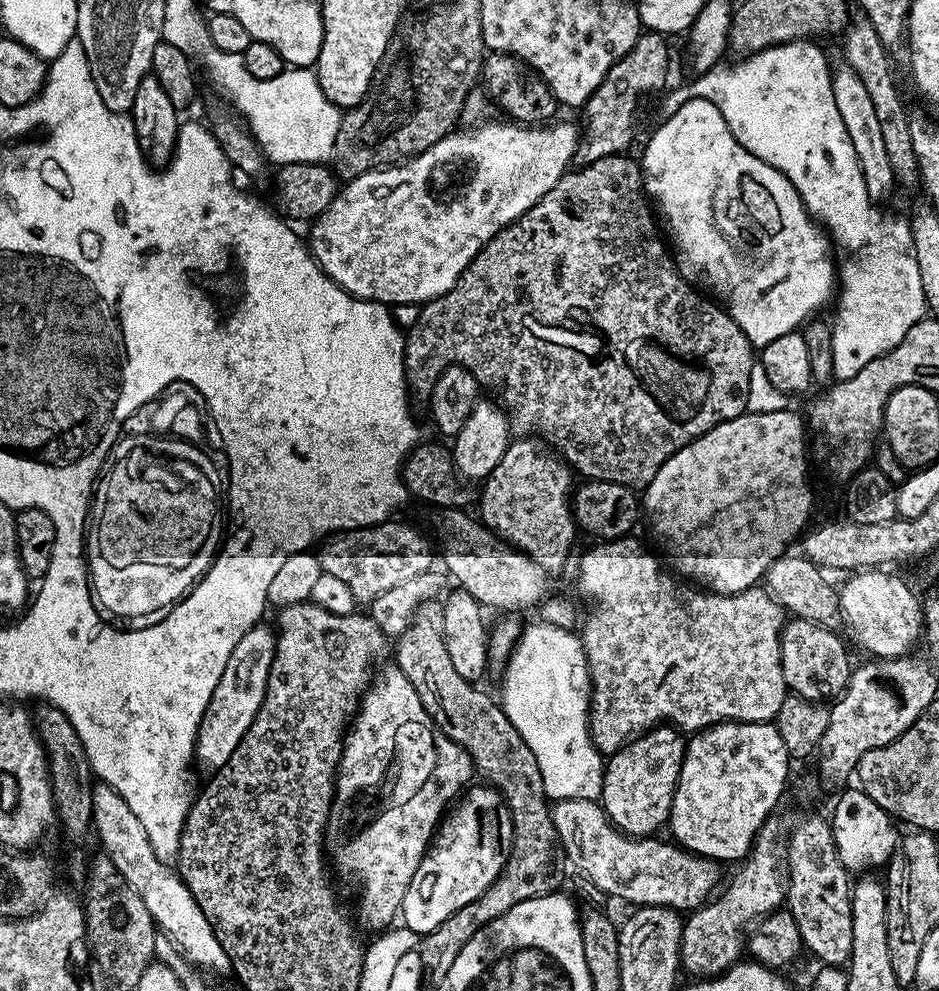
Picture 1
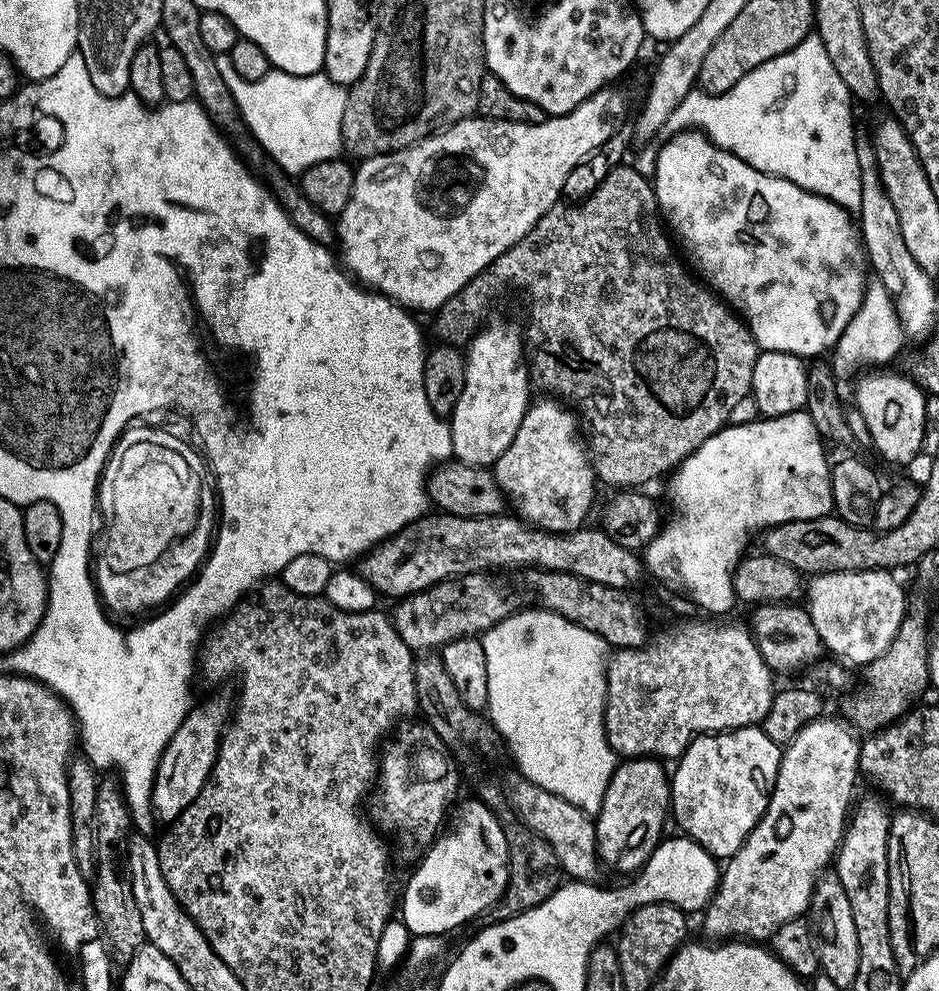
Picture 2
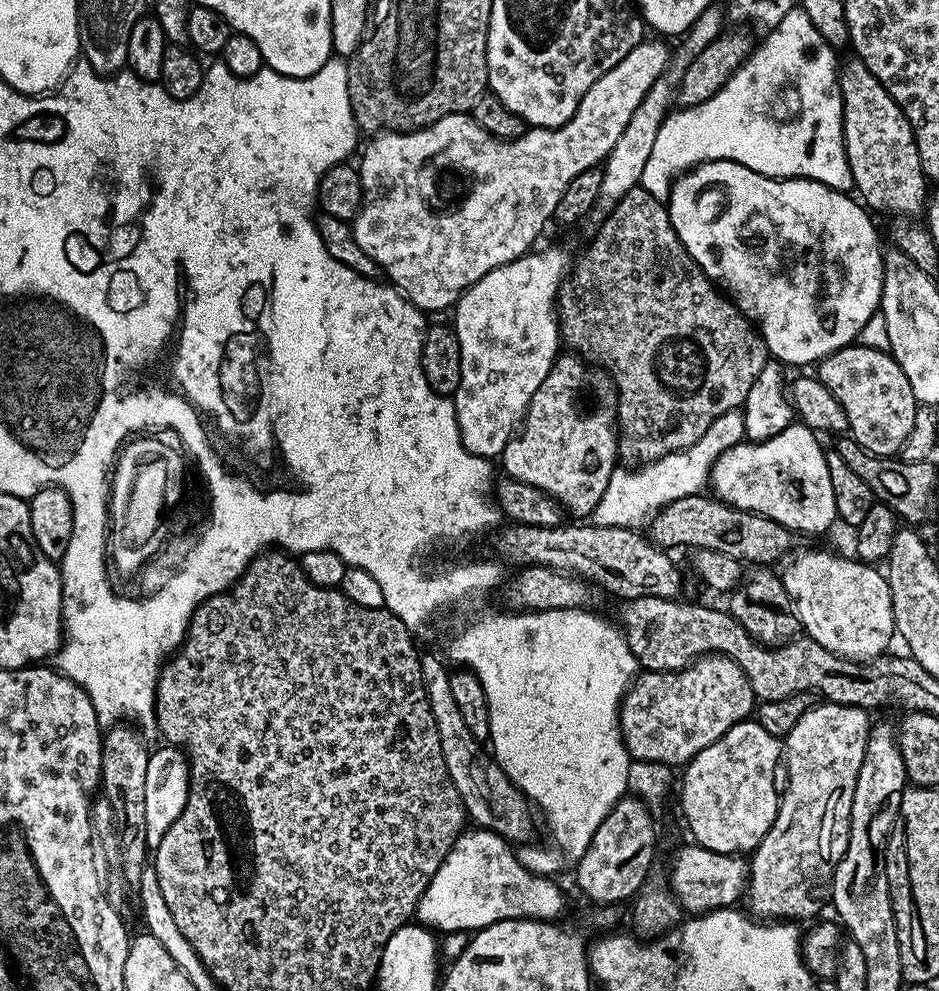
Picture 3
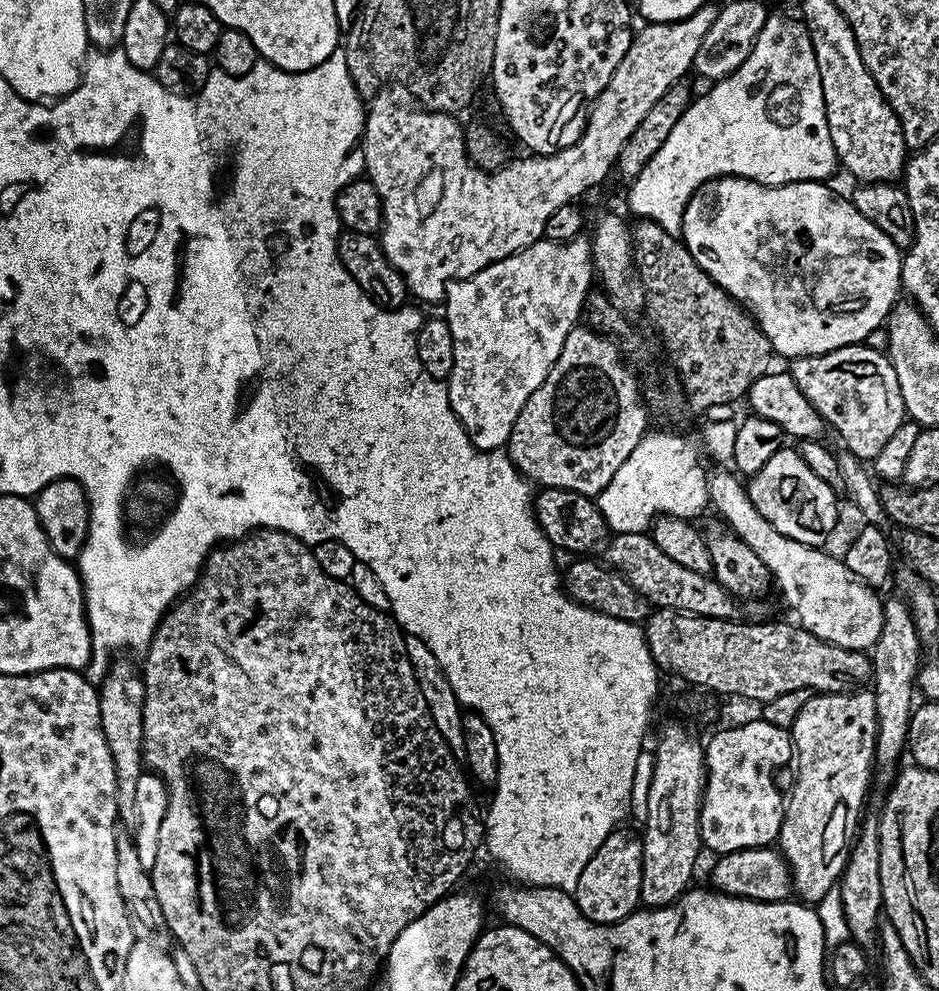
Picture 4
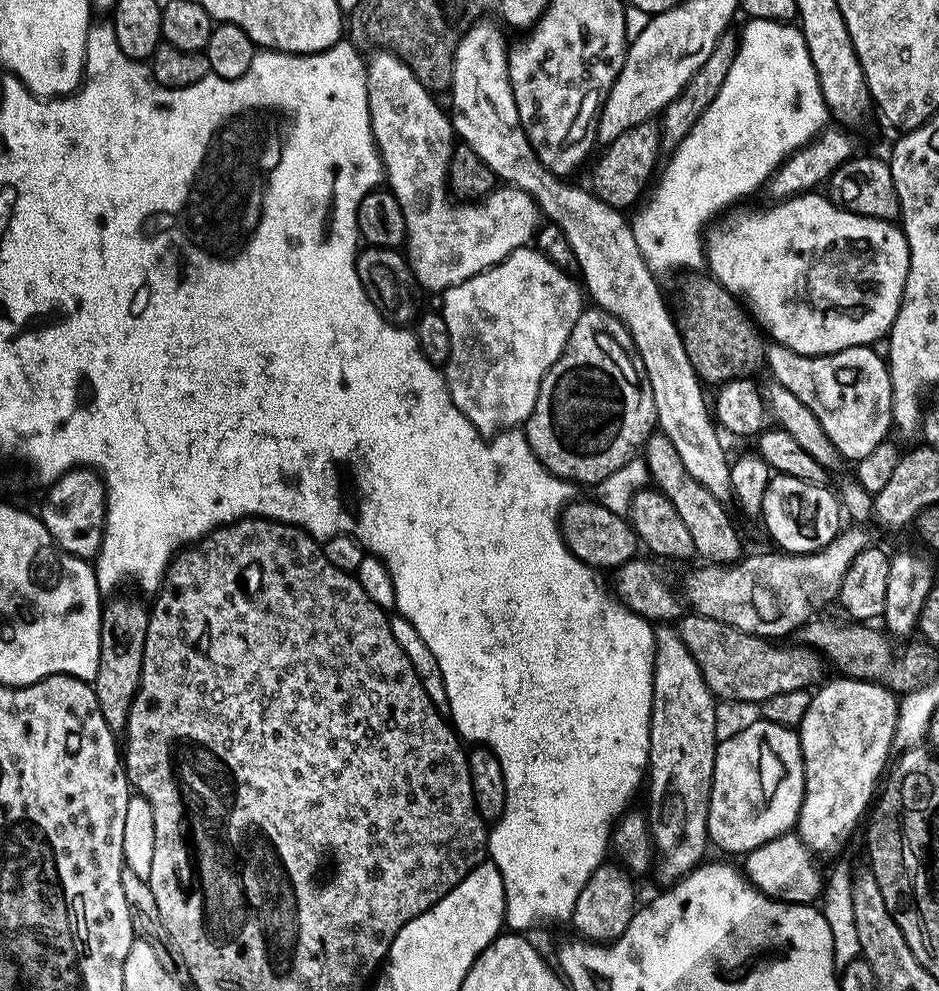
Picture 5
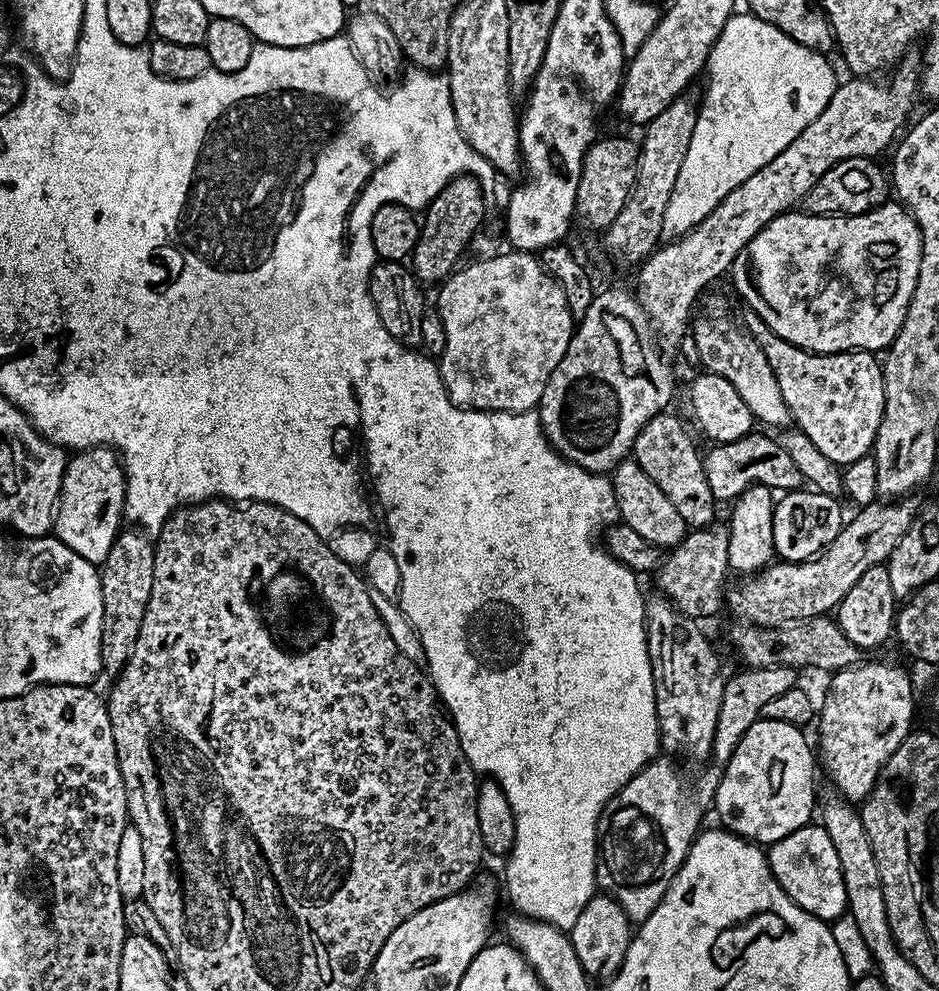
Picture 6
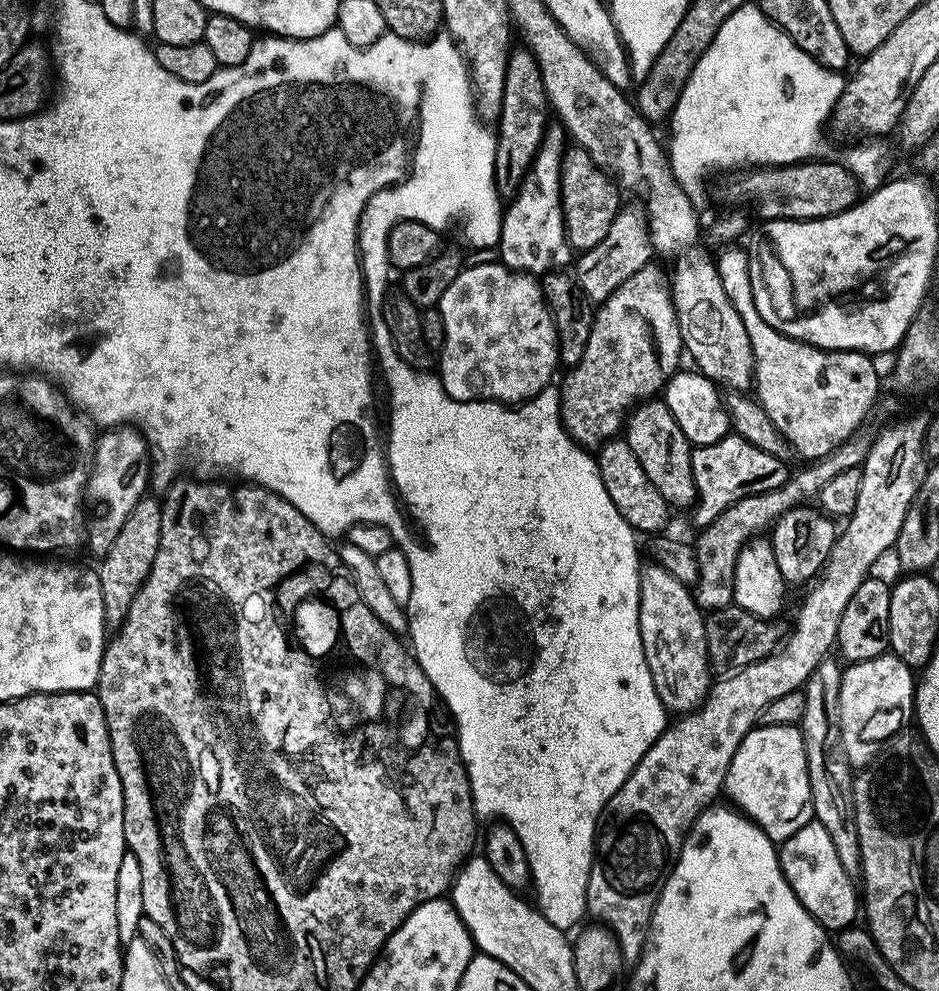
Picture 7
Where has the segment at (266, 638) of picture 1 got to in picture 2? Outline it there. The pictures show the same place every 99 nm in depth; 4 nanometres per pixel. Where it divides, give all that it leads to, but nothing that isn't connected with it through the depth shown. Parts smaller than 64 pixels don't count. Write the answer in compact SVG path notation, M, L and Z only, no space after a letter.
M212 696L200 705L189 707L186 718L178 730L174 730L174 738L166 746L156 767L156 777L152 783L152 811L157 821L171 822L198 798L202 786L212 773L216 755L220 749L220 737L230 719L230 700L224 696Z

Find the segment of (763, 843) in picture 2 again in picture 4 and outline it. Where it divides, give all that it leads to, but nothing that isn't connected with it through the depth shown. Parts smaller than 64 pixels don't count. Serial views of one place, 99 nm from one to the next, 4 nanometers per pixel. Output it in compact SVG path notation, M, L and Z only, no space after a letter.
M861 690L859 692L845 692L843 694L816 694L806 706L802 706L802 714L793 722L790 735L794 749L794 765L796 764L796 781L792 784L792 797L787 797L784 806L784 821L780 827L778 837L778 851L785 860L788 867L792 869L792 887L795 895L803 903L809 906L819 905L819 900L824 900L828 895L833 895L838 881L844 874L844 866L848 863L848 853L854 843L854 837L858 831L858 825L862 819L862 809L865 807L864 795L868 792L868 779L871 781L874 776L874 746L876 745L876 697L871 691Z

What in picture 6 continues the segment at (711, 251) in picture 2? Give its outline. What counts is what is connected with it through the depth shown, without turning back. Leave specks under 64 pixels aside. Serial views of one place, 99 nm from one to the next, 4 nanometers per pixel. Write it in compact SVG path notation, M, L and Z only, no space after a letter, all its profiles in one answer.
M885 202L879 208L872 212L863 212L861 216L811 216L803 210L793 210L785 212L782 216L775 216L760 233L757 234L746 249L746 260L752 265L747 268L744 262L737 263L731 269L730 277L736 283L736 288L740 291L740 296L745 301L747 307L753 308L766 322L766 326L778 338L790 342L794 346L804 348L807 352L817 354L827 354L830 352L850 352L853 350L863 350L873 354L887 349L892 343L892 339L898 334L902 322L906 318L906 310L912 301L914 286L918 282L918 270L920 269L920 259L922 258L922 238L920 237L920 227L917 226L916 220L912 217L911 212L899 202Z

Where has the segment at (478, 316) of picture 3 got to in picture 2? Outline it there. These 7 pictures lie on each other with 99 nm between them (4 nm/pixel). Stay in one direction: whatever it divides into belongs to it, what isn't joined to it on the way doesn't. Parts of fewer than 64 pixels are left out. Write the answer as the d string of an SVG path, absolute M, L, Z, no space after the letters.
M496 320L478 332L466 347L462 395L450 417L451 455L461 464L487 468L495 465L506 446L514 442L514 434L518 434L518 426L522 426L522 418L528 413L530 372L525 365L524 368L520 365L526 360L526 336L520 333L518 325L508 320Z

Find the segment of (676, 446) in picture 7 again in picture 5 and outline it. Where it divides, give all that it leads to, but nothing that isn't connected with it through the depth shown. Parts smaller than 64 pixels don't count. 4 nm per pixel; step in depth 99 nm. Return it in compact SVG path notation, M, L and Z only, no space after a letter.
M653 434L644 443L642 458L648 465L648 475L655 487L674 504L674 509L690 530L695 555L701 556L701 561L713 564L734 564L741 559L740 532L732 525L731 514L724 509L727 508L725 501L714 498L714 494L710 494L702 482L690 476L690 470L686 470L678 450L674 448L674 442L662 434Z

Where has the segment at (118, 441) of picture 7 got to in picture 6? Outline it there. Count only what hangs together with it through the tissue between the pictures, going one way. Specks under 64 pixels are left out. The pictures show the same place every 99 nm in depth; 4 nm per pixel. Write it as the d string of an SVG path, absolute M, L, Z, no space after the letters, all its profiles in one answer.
M107 446L81 448L69 459L64 471L52 532L57 540L70 546L78 558L86 558L86 562L103 566L122 531L120 520L122 524L125 519L125 498L124 465L116 449Z

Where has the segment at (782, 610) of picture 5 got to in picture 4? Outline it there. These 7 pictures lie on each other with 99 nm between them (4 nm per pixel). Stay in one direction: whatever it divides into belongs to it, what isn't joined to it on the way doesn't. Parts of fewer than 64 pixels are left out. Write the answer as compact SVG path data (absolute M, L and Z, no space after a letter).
M647 531L615 534L607 541L603 552L603 559L608 567L621 572L630 582L630 586L634 586L634 590L638 590L638 594L646 597L649 605L657 609L669 608L675 612L689 612L692 616L719 620L730 620L737 615L736 597L731 596L714 575L698 573L674 562L655 545Z

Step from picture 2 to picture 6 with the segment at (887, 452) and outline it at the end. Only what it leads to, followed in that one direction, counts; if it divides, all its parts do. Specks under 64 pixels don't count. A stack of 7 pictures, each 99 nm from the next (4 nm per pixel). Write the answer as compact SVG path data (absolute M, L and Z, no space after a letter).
M745 307L743 311L743 327L748 335L755 336L762 346L762 354L766 354L770 370L774 370L774 378L778 380L778 390L782 390L782 398L786 400L795 427L804 432L806 438L810 438L810 442L814 442L814 446L818 446L818 450L837 466L860 463L862 457L873 451L878 426L884 417L884 370L881 361L873 353L863 350L827 354L807 352L804 348L778 338L778 334L771 332L766 322L758 318L753 308Z

